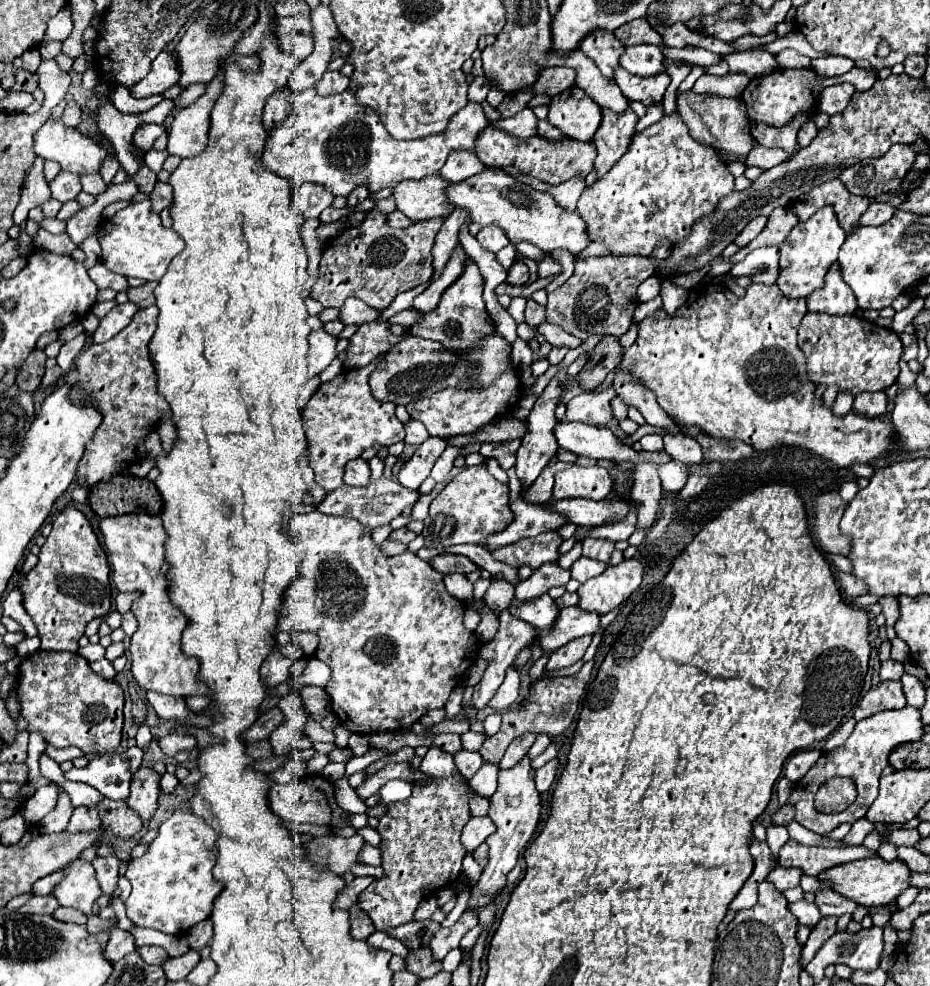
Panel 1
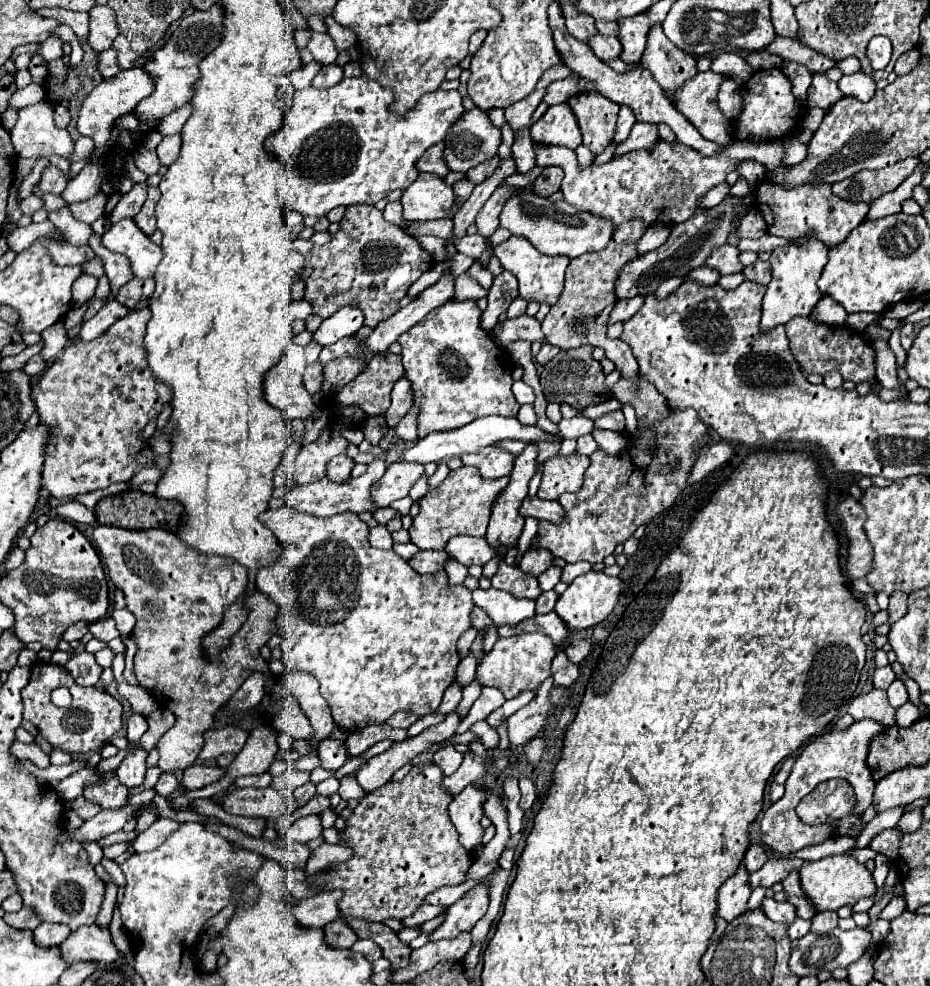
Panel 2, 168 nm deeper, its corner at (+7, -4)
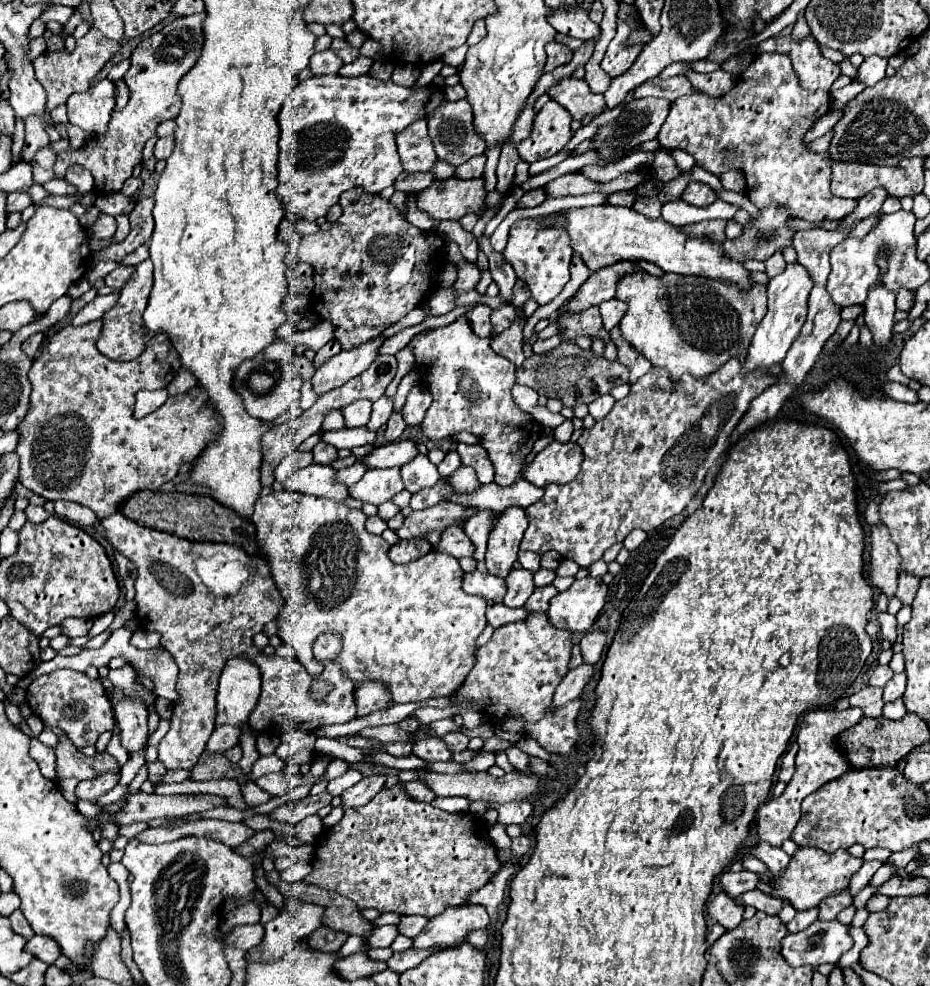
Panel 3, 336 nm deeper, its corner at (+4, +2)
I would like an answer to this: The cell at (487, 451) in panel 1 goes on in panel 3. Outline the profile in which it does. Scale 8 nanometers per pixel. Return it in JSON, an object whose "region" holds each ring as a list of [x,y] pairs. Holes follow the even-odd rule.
{"region":[[[459,443],[457,445],[457,453],[461,457],[461,465],[469,465],[475,469],[477,473],[477,481],[479,483],[491,483],[493,477],[495,477],[495,471],[493,471],[493,465],[485,453],[485,449],[481,445],[465,445],[465,443]]]}

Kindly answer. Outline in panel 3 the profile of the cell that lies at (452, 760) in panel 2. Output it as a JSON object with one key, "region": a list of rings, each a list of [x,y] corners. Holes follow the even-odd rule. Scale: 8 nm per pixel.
{"region":[[[421,739],[413,743],[413,755],[425,761],[449,761],[451,751],[443,743],[443,739]]]}

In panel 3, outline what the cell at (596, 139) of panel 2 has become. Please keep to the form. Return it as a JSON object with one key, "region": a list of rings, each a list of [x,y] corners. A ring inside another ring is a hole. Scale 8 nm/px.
{"region":[[[575,77],[561,79],[561,83],[549,87],[547,95],[553,101],[557,101],[561,107],[565,107],[577,121],[581,121],[583,115],[587,115],[587,113],[599,115],[601,109],[605,109],[603,95],[591,93],[587,83],[583,79],[575,79]]]}

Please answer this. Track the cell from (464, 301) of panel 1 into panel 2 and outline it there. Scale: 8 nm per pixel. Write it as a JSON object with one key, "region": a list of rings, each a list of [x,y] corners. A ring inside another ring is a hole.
{"region":[[[450,297],[450,301],[436,311],[430,311],[418,325],[410,327],[406,333],[398,337],[398,343],[402,345],[402,361],[406,369],[406,379],[412,383],[414,393],[414,405],[418,405],[418,435],[426,437],[434,431],[450,431],[458,429],[462,425],[468,425],[470,421],[486,415],[504,415],[504,417],[516,417],[518,413],[518,401],[512,395],[512,369],[514,363],[510,363],[510,355],[506,349],[494,345],[490,333],[486,333],[480,327],[480,315],[474,299],[458,301],[456,297]]]}

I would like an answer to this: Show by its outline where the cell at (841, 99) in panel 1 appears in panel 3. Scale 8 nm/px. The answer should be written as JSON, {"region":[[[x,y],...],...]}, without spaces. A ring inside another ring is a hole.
{"region":[[[793,35],[771,37],[759,43],[755,51],[757,53],[765,53],[765,51],[787,53],[801,87],[809,91],[815,91],[815,89],[829,91],[833,81],[841,75],[839,65],[821,55],[821,49],[811,35],[803,39],[795,39]]]}

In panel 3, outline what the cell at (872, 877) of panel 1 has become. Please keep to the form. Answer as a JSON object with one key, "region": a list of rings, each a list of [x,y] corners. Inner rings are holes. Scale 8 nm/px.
{"region":[[[799,847],[795,855],[791,857],[789,867],[779,877],[771,879],[771,895],[783,901],[793,903],[797,911],[805,911],[811,907],[817,907],[825,897],[839,893],[849,887],[849,879],[853,877],[855,871],[863,865],[863,859],[857,859],[849,855],[847,851],[835,851],[835,853],[825,853],[815,847]]]}

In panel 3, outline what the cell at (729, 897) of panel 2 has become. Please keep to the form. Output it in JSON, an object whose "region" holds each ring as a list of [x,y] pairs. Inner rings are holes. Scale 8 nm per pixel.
{"region":[[[719,893],[711,903],[709,903],[709,907],[707,907],[707,915],[715,921],[715,923],[719,923],[719,925],[723,925],[727,931],[731,931],[731,929],[735,929],[741,921],[743,921],[743,907],[739,907],[739,905],[735,905],[735,901],[731,899],[731,897],[727,897],[725,893]]]}

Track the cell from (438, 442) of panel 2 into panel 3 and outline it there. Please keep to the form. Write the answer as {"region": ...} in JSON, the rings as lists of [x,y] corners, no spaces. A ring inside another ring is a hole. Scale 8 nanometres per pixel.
{"region":[[[393,441],[393,443],[373,447],[371,453],[367,457],[363,457],[363,463],[369,469],[401,467],[403,463],[409,463],[417,453],[419,451],[413,441]]]}

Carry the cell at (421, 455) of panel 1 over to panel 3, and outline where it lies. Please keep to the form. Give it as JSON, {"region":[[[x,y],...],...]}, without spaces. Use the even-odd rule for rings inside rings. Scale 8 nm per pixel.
{"region":[[[369,469],[361,481],[349,487],[349,495],[361,503],[381,505],[403,491],[399,469]]]}

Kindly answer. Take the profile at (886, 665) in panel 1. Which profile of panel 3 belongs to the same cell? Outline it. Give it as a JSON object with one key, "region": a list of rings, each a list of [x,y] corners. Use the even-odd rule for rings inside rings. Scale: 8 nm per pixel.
{"region":[[[877,665],[871,673],[871,679],[869,679],[869,685],[871,687],[885,687],[885,683],[893,677],[893,671],[889,665]]]}

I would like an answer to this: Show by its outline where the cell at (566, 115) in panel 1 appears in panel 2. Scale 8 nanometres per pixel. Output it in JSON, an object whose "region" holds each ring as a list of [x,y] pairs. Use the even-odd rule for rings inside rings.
{"region":[[[560,103],[548,107],[548,111],[530,127],[534,143],[546,145],[564,145],[576,149],[582,145],[582,133],[578,129],[578,121],[574,113],[570,113],[570,105]]]}

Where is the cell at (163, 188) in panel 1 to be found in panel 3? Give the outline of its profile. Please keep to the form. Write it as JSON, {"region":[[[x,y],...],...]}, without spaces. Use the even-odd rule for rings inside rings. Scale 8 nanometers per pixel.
{"region":[[[143,197],[137,201],[133,213],[129,215],[131,217],[131,233],[125,241],[121,241],[119,245],[113,245],[113,247],[107,247],[97,261],[105,261],[105,259],[111,259],[111,261],[121,261],[127,253],[135,251],[139,245],[147,243],[151,239],[151,231],[153,231],[153,217],[151,217],[151,211],[153,211],[153,199],[151,197]]]}

